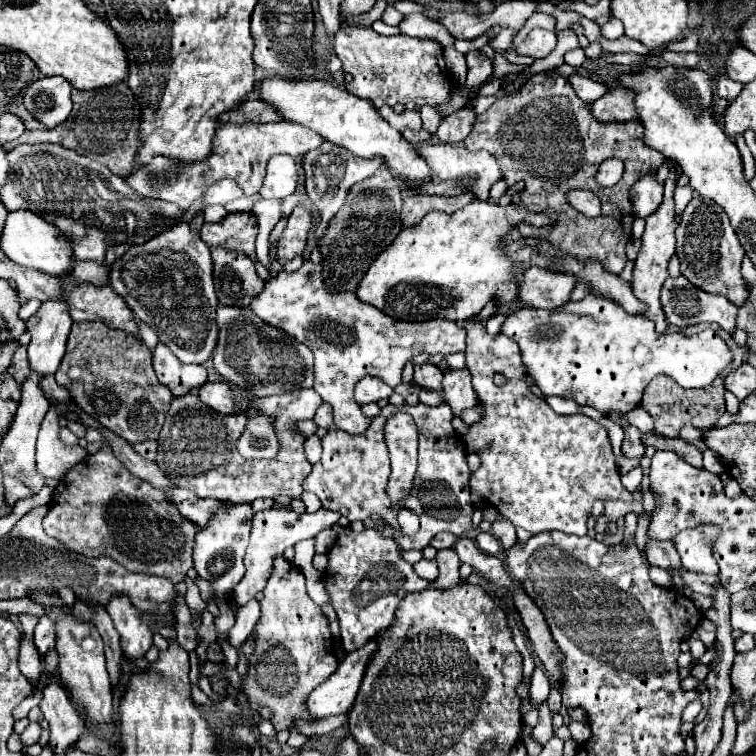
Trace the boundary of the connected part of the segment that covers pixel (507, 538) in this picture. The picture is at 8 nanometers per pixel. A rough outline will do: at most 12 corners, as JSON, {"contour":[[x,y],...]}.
{"contour":[[497,519],[491,533],[503,549],[517,541],[515,527],[507,519]]}

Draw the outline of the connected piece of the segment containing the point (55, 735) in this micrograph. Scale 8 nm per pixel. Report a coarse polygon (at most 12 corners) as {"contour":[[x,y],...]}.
{"contour":[[45,683],[39,709],[55,753],[85,733],[71,695]]}

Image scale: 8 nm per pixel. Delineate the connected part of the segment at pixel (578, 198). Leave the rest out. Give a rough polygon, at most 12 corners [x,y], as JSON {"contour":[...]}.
{"contour":[[573,189],[567,199],[587,217],[601,213],[593,191]]}

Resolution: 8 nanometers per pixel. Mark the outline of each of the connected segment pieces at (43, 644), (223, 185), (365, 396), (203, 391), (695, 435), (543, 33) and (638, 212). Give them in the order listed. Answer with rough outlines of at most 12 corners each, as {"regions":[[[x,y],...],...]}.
{"regions":[[[43,615],[33,639],[45,655],[55,645],[55,623]],[[233,179],[209,185],[205,205],[229,203],[245,193]],[[373,375],[355,385],[357,405],[389,399],[391,387]],[[207,381],[199,399],[211,409],[233,415],[235,395],[225,381]],[[686,424],[680,438],[695,445],[701,452],[707,449],[700,430]],[[533,29],[515,51],[533,59],[547,57],[557,35],[547,29]],[[645,175],[630,189],[632,214],[645,219],[663,201],[663,185]]]}

